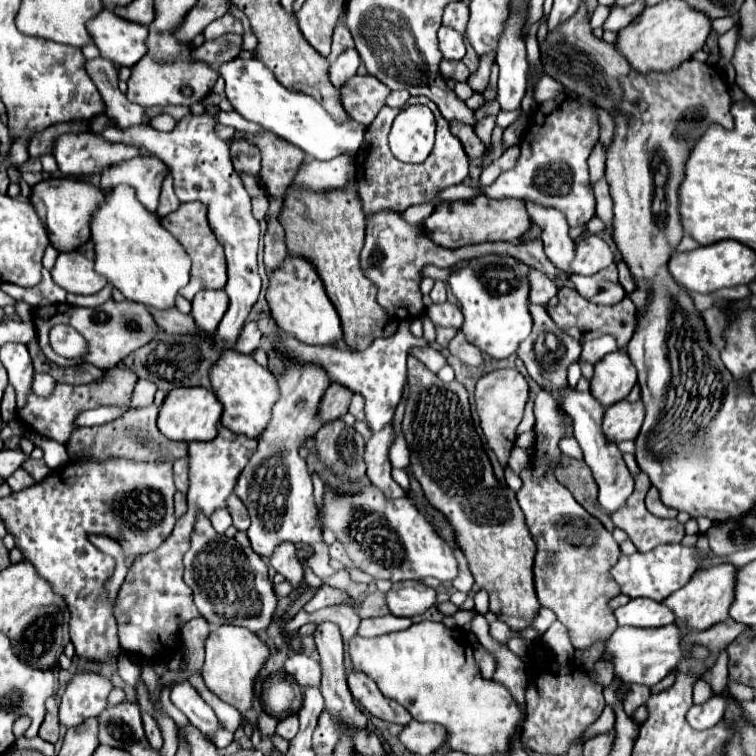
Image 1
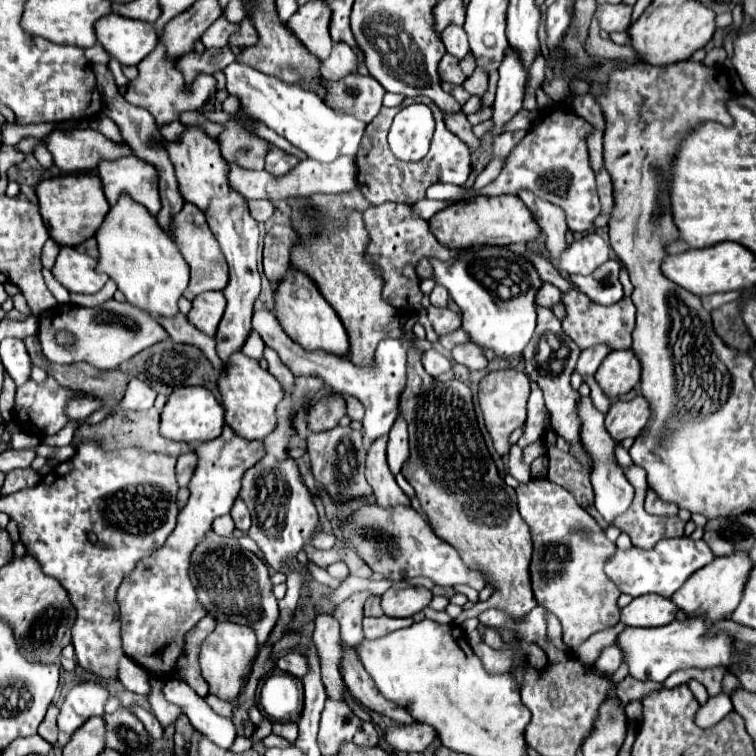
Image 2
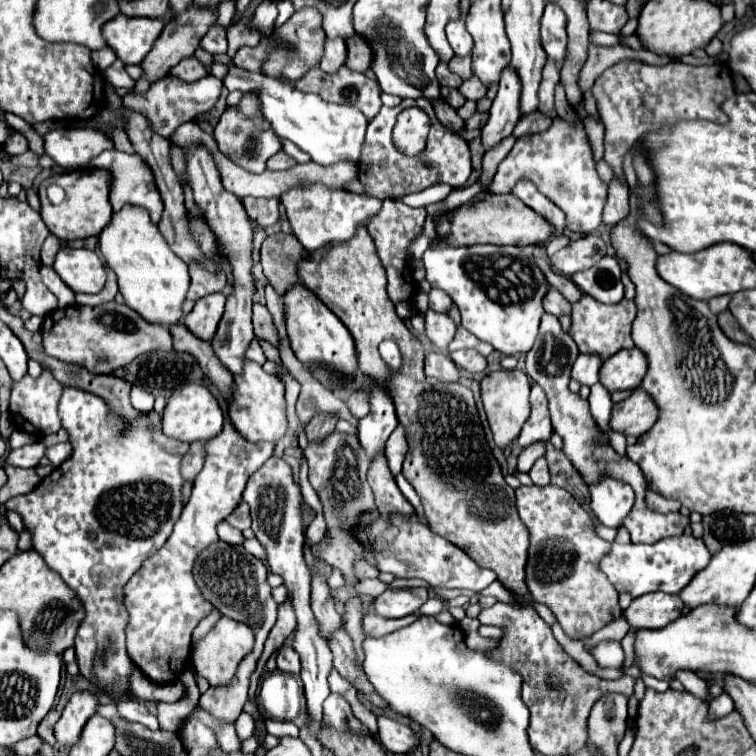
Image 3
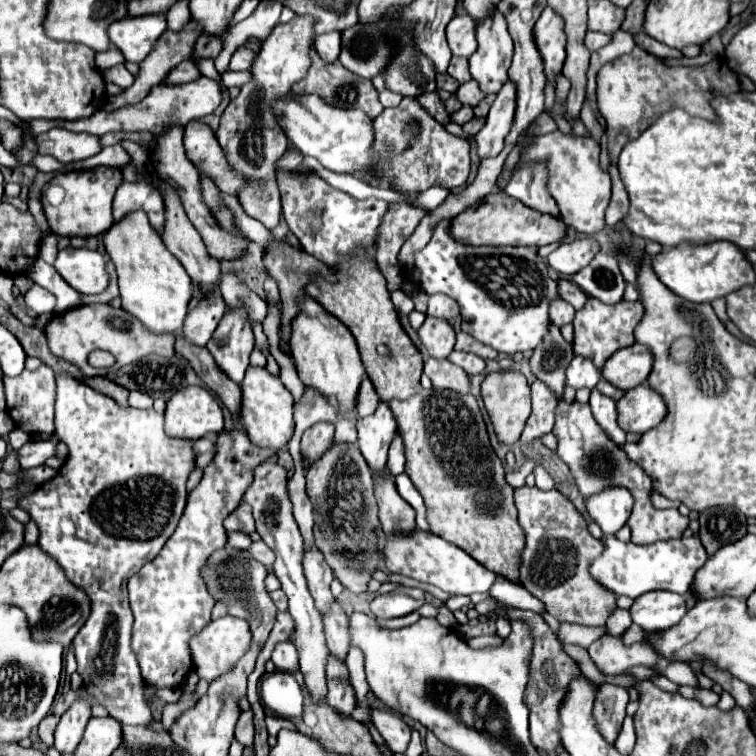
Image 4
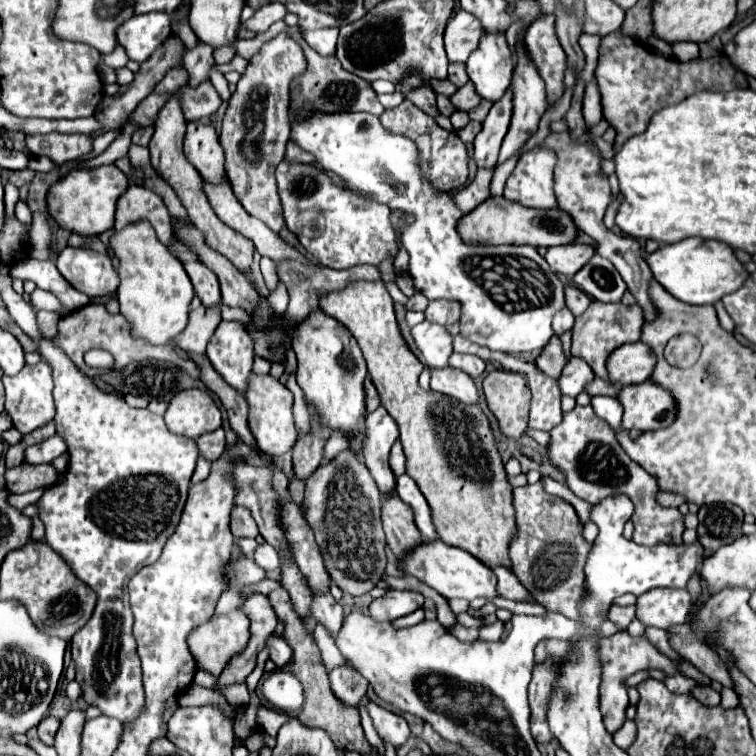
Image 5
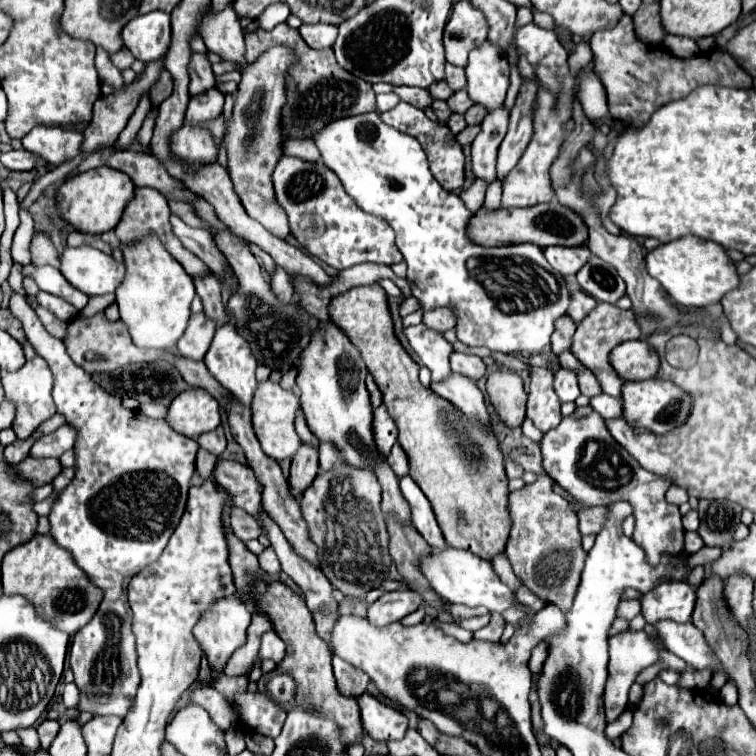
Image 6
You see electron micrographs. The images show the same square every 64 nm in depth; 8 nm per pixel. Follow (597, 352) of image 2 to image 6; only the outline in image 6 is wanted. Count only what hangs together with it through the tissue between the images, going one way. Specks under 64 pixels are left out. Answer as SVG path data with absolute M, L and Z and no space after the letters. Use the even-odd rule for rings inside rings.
M560 368L560 370L556 372L554 388L556 388L556 394L560 396L562 402L574 402L574 400L580 396L580 390L578 390L578 374L576 374L576 370Z

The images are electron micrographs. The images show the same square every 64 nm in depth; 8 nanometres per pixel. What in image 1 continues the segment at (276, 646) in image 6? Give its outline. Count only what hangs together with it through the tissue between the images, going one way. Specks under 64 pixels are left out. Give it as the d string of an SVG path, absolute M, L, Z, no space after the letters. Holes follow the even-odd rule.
M296 654L290 656L286 660L286 674L290 674L300 688L320 688L320 680L322 680L322 668L316 660L304 656L304 654Z

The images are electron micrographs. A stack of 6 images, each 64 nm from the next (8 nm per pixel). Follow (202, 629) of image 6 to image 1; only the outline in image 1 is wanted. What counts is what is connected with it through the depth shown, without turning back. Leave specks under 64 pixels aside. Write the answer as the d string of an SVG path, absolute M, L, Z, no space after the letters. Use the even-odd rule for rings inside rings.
M220 626L210 632L206 638L206 662L204 662L204 682L206 686L226 704L234 706L240 714L252 708L254 698L254 680L258 672L264 668L270 656L268 644L250 632L248 628L240 626Z

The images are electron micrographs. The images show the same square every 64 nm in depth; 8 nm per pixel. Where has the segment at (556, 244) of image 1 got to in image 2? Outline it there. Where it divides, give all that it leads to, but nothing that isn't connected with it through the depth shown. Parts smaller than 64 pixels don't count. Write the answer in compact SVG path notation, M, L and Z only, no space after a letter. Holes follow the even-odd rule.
M520 192L518 196L528 206L534 220L538 222L538 226L546 234L546 250L548 250L548 254L554 260L558 260L568 248L568 242L566 242L568 226L566 226L564 210L554 206L554 204L544 202L544 200L536 198L536 196L532 196L532 192Z

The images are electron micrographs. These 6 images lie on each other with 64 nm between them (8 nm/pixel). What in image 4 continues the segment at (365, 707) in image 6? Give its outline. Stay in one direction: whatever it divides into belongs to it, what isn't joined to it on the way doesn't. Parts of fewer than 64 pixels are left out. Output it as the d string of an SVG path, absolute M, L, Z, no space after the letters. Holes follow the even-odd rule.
M372 710L372 720L392 752L406 752L410 744L410 728L406 722L402 722L398 716L390 712L380 710Z

